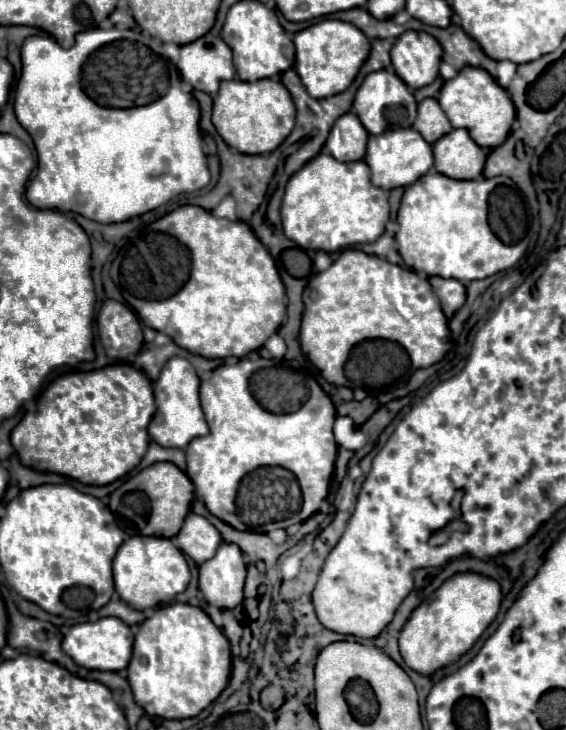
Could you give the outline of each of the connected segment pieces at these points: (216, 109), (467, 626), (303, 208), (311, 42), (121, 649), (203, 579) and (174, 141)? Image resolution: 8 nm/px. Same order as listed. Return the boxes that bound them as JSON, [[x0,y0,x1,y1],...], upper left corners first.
[[213,78,295,154],[399,572,501,676],[281,152,389,252],[293,18,371,100],[63,618,133,672],[199,542,247,610],[15,28,209,224]]

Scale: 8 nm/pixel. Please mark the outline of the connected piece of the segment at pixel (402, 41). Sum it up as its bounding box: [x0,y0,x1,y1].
[391,30,441,88]

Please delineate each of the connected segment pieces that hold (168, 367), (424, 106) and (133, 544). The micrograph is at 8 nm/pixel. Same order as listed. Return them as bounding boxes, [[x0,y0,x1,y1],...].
[[149,358,209,450],[413,98,453,144],[113,536,191,610]]

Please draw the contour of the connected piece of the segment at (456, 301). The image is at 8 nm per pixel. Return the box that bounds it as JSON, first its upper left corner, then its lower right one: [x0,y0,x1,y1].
[429,276,465,318]

